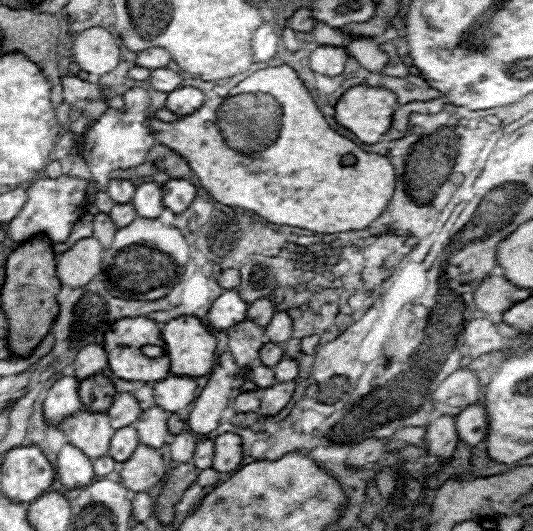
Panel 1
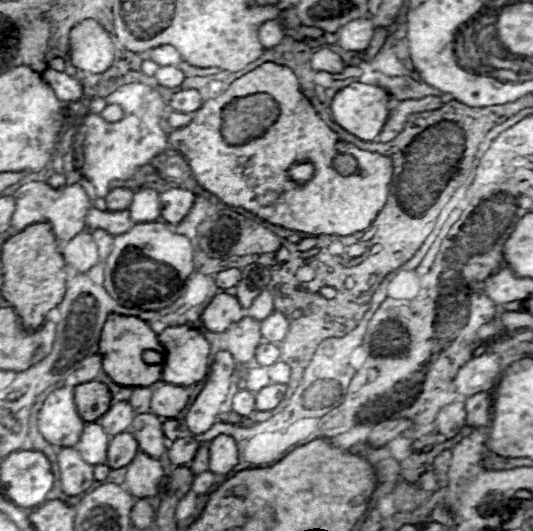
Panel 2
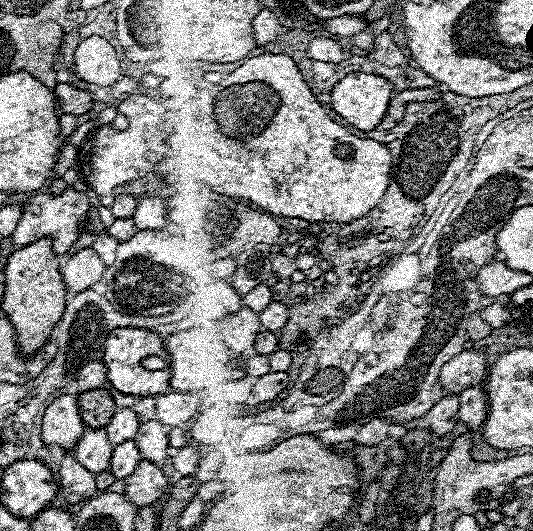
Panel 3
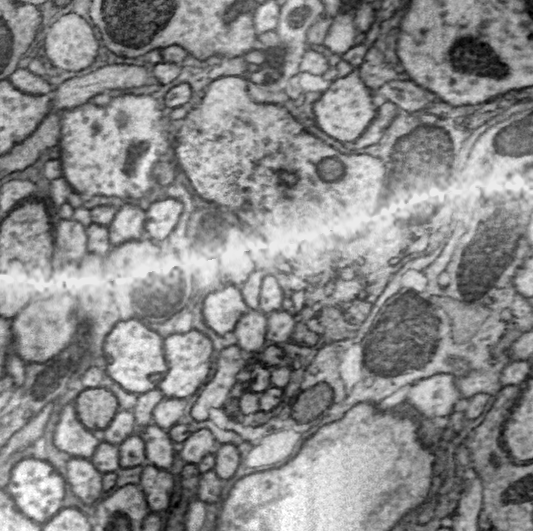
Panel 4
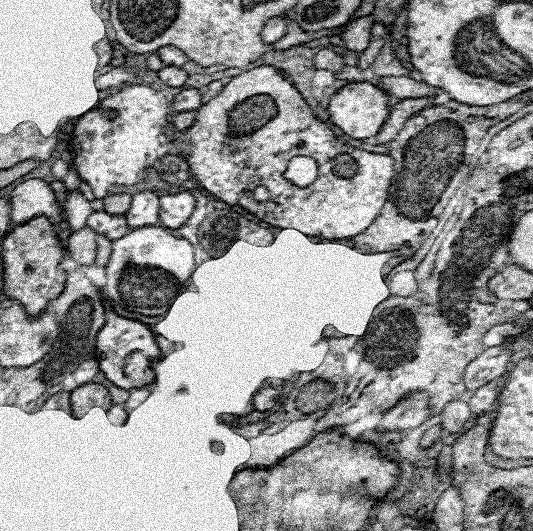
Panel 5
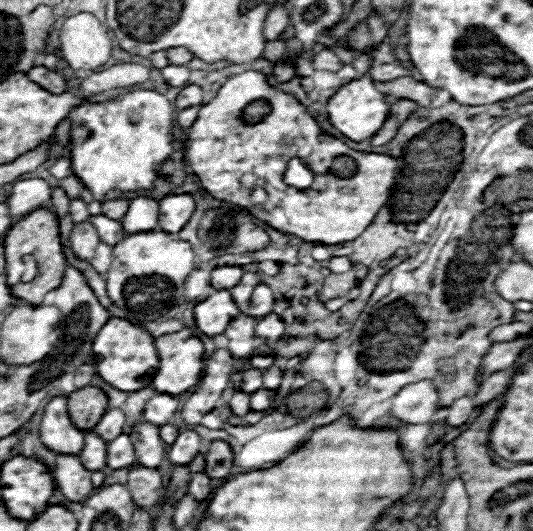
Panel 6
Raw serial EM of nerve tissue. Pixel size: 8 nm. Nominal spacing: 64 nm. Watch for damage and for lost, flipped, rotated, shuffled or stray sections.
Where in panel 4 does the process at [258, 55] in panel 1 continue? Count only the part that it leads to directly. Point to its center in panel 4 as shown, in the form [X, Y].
[266, 18]

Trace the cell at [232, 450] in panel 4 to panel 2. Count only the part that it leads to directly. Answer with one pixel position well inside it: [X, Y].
[225, 453]

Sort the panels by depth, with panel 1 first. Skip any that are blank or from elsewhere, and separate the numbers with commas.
1, 3, 2, 5, 6, 4

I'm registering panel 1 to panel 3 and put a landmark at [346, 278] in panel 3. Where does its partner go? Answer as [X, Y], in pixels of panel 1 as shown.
[348, 289]

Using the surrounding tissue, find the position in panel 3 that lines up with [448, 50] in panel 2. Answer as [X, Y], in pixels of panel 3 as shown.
[446, 39]

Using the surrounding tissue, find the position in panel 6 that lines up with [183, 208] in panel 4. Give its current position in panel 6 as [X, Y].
[194, 206]

